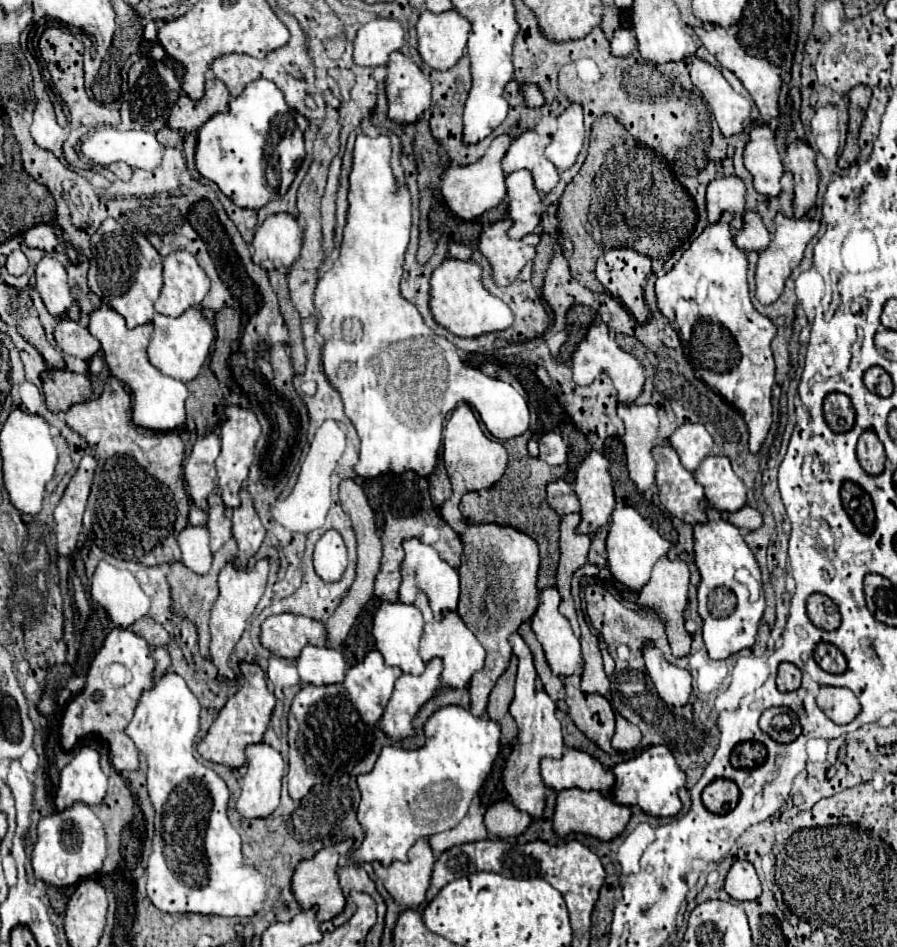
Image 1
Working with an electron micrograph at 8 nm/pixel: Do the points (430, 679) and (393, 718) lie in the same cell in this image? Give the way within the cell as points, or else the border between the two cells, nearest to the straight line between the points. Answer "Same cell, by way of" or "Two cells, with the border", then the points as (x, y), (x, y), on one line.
Same cell, by way of (407, 691)

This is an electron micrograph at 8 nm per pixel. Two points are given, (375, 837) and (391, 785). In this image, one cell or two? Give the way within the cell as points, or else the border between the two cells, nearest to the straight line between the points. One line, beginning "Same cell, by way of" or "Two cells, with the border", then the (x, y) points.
Same cell, by way of (378, 810)

